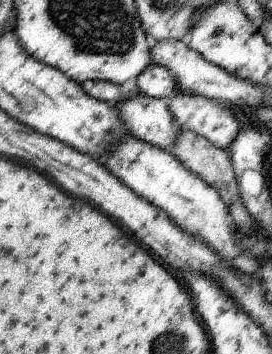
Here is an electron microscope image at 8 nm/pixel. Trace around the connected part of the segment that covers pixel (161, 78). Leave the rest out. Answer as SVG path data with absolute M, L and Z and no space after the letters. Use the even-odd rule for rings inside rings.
M154 63L145 68L140 76L137 76L133 85L140 93L163 100L163 98L169 98L173 94L177 83L175 76L165 66Z

